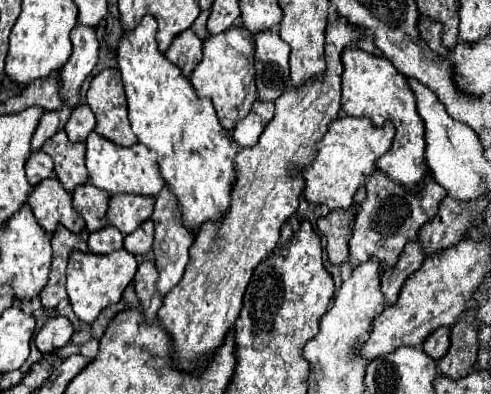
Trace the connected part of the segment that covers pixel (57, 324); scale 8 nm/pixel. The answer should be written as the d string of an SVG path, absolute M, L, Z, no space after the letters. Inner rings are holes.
M54 316L48 318L48 322L40 328L36 336L36 346L42 354L50 354L70 342L70 336L74 332L74 326L68 318L64 316Z

